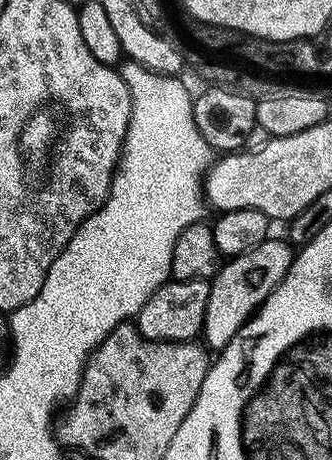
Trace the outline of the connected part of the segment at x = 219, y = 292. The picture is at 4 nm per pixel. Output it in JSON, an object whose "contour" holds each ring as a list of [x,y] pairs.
{"contour":[[[270,236],[263,244],[251,248],[251,252],[243,252],[238,258],[228,259],[213,275],[209,282],[209,299],[203,327],[203,342],[210,351],[226,349],[240,335],[242,326],[256,314],[270,292],[281,283],[294,257],[294,247],[288,241],[280,242],[276,236]]]}

